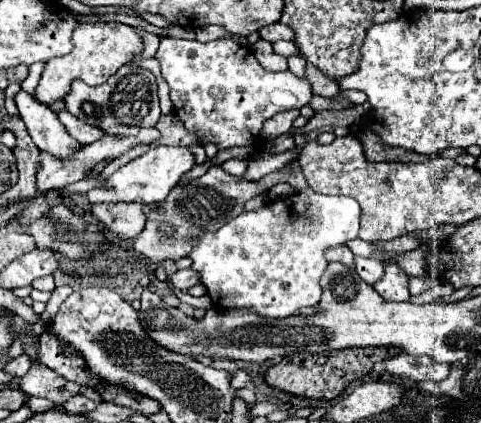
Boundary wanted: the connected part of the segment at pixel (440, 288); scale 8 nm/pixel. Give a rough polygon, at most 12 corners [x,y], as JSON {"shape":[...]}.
{"shape":[[433,283],[425,293],[411,297],[411,303],[431,303],[451,295],[453,285]]}

